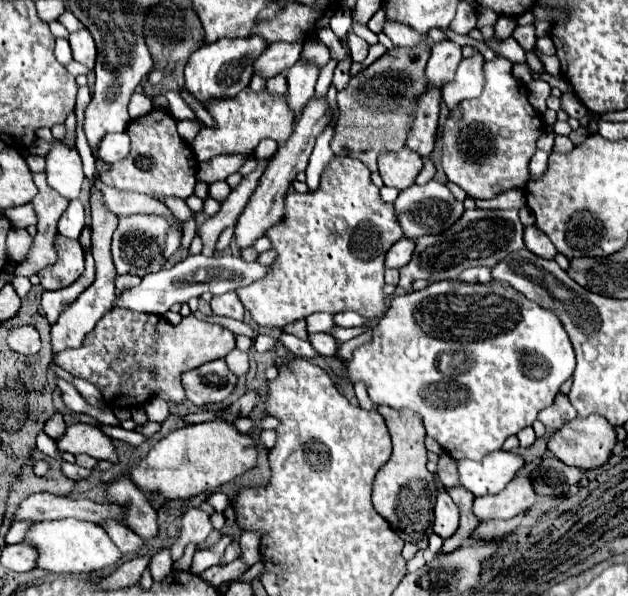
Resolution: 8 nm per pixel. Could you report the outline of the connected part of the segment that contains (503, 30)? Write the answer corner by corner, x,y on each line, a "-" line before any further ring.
499,16
494,25
494,34
497,38
505,40
512,35
513,30
517,26
516,18
509,18
509,16

